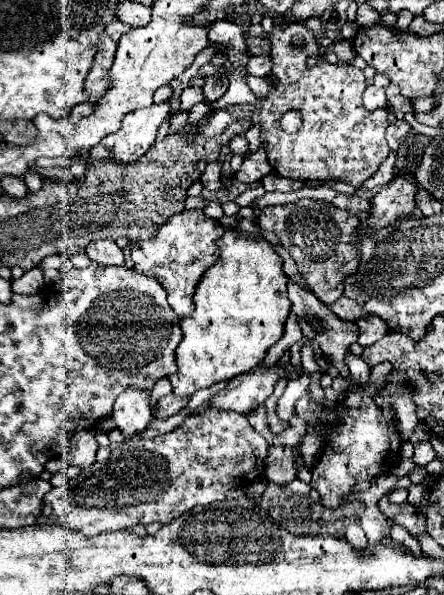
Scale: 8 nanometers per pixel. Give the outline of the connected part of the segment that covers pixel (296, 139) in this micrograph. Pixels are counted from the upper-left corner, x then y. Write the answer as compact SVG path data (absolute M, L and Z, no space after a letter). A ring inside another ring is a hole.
M301 22L275 24L269 32L269 56L273 58L269 94L257 104L211 110L207 116L207 138L221 136L229 124L249 116L253 126L261 126L261 148L267 154L267 162L279 176L293 180L337 180L359 188L377 172L391 152L385 140L389 108L367 110L361 100L367 88L363 70L325 62L315 38L317 36ZM295 34L301 34L307 40L305 50L295 50L291 46ZM309 56L317 58L315 68L307 66ZM289 110L297 110L301 114L301 128L295 134L287 134L279 126L279 118Z

